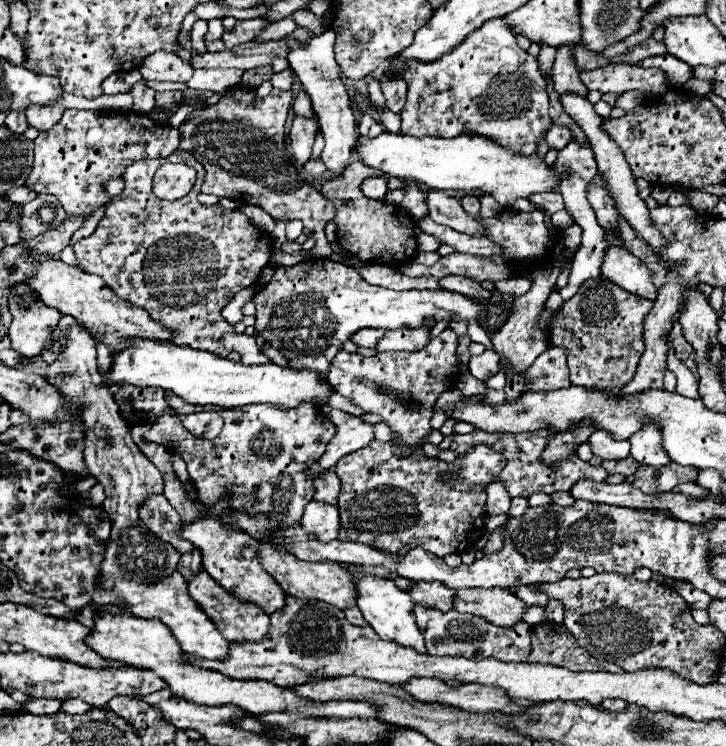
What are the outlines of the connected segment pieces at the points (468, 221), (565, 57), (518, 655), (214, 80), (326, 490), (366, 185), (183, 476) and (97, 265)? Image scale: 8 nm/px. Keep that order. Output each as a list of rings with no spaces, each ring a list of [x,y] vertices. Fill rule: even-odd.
[[[428,190],[426,204],[428,204],[428,216],[434,222],[450,226],[452,230],[462,232],[462,234],[480,234],[482,232],[482,226],[462,210],[458,198],[452,198],[446,192]]]
[[[560,46],[558,48],[552,78],[554,78],[554,90],[558,94],[578,94],[578,96],[588,94],[588,88],[580,80],[580,72],[572,62],[570,46]]]
[[[414,606],[416,624],[426,638],[428,654],[432,656],[464,656],[486,658],[494,656],[502,662],[526,662],[530,654],[530,626],[526,622],[514,624],[514,628],[498,628],[480,616],[462,614],[458,610],[438,612],[434,608]]]
[[[196,70],[186,84],[194,90],[224,92],[226,88],[236,86],[240,78],[242,78],[242,72],[238,70]]]
[[[334,470],[324,472],[318,480],[314,480],[314,486],[316,486],[314,500],[324,502],[324,504],[336,504],[336,498],[340,492],[340,482],[336,480]]]
[[[366,178],[362,182],[362,192],[370,198],[376,198],[376,200],[384,200],[384,194],[388,192],[386,188],[386,178]]]
[[[174,452],[171,453],[171,458],[173,462],[173,469],[176,472],[179,480],[181,482],[187,482],[190,480],[187,466],[182,457],[179,454],[174,454]]]
[[[168,158],[162,160],[138,160],[130,164],[124,172],[124,192],[106,204],[106,214],[98,222],[96,230],[74,244],[74,252],[78,258],[78,266],[84,272],[100,274],[104,282],[118,294],[122,300],[130,300],[130,304],[146,308],[154,320],[162,322],[164,328],[174,332],[172,344],[188,346],[194,350],[206,350],[216,356],[228,356],[236,350],[242,356],[242,363],[246,365],[270,364],[272,360],[266,358],[256,344],[256,338],[248,338],[238,334],[234,326],[230,326],[222,316],[220,310],[244,288],[252,286],[262,268],[270,260],[272,252],[272,238],[268,232],[256,228],[250,218],[240,210],[224,210],[220,204],[216,206],[202,206],[196,196],[200,184],[204,180],[204,168],[196,162],[198,178],[194,188],[178,200],[160,200],[152,194],[152,176],[156,168],[160,168]]]

